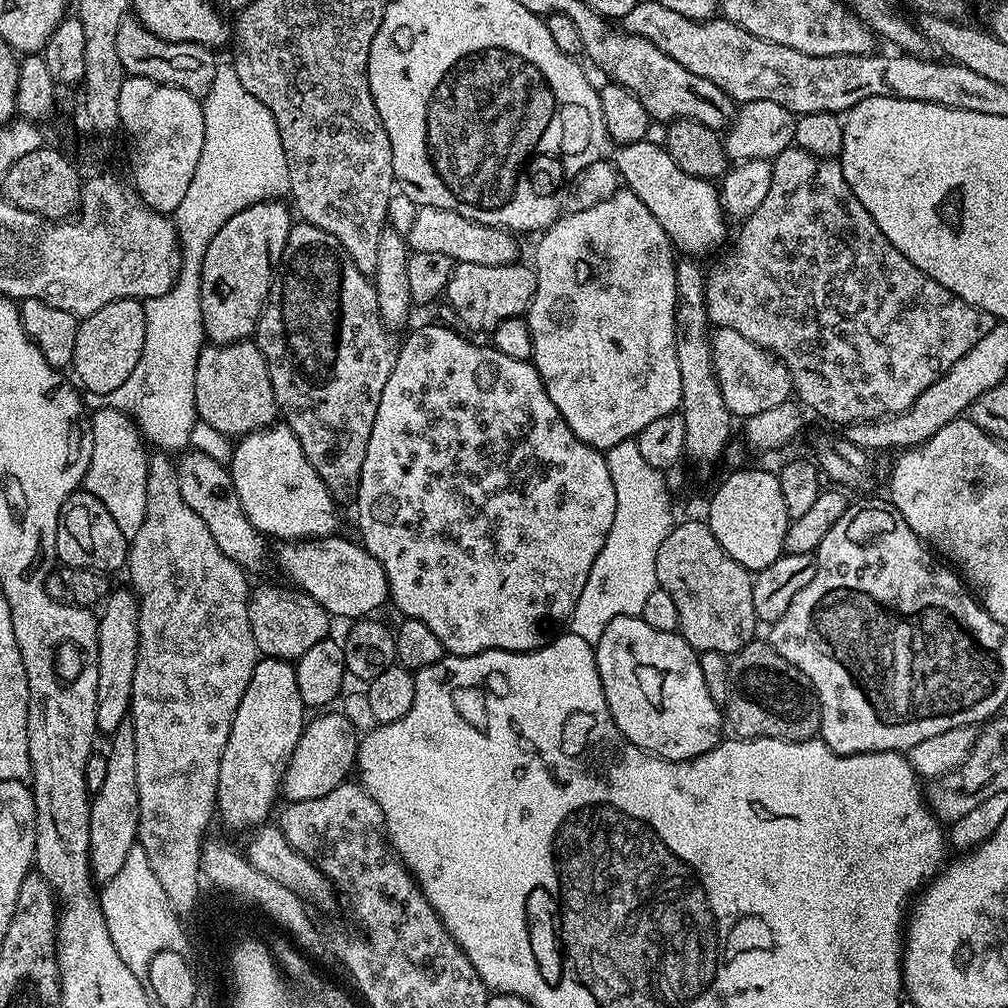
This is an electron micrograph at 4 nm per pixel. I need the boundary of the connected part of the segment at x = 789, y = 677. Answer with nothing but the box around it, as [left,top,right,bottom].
[726,638,820,740]

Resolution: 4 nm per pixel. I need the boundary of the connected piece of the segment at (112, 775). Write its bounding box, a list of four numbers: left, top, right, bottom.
[88,718,140,882]

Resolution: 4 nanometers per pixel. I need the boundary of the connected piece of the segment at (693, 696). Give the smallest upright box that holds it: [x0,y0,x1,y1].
[594,616,721,760]

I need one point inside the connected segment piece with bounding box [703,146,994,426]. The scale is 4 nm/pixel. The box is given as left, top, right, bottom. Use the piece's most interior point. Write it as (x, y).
(810, 278)

